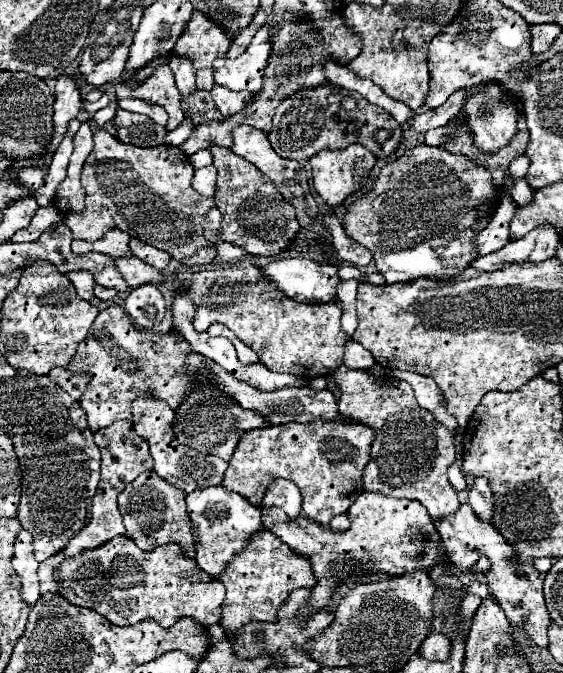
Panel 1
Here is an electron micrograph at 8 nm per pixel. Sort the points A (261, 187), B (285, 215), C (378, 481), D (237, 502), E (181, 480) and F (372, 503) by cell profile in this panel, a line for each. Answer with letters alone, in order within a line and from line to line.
A B
C
D
E
F

